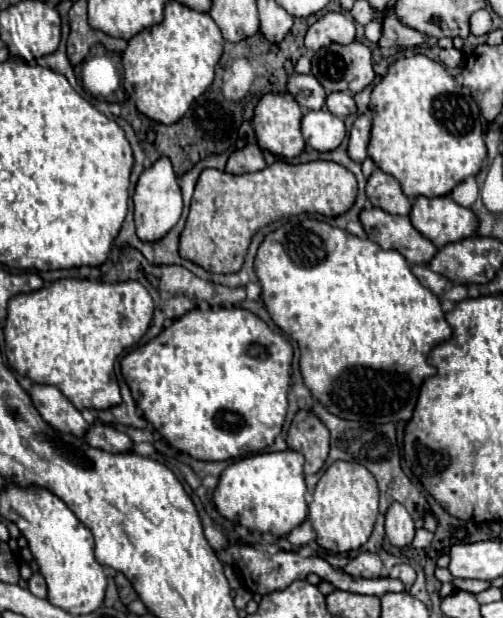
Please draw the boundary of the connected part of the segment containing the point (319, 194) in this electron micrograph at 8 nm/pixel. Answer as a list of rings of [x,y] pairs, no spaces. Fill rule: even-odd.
[[[276,161],[262,171],[230,175],[220,169],[204,169],[198,177],[190,213],[180,235],[180,257],[210,273],[236,273],[242,267],[252,235],[264,225],[298,213],[322,213],[336,217],[346,213],[356,199],[356,177],[334,161],[290,165]]]

